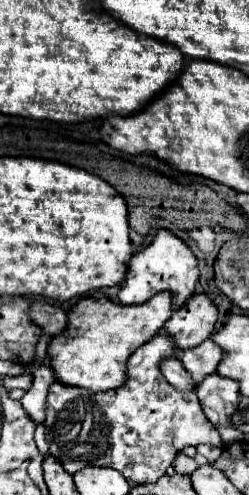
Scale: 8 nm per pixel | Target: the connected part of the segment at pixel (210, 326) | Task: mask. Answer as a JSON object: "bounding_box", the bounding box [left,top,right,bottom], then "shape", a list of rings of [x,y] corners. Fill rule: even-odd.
{"bounding_box":[162,294,218,352],"shape":[[[194,294],[186,306],[172,312],[170,320],[162,328],[164,334],[174,338],[178,352],[194,348],[212,336],[218,310],[206,294]]]}

